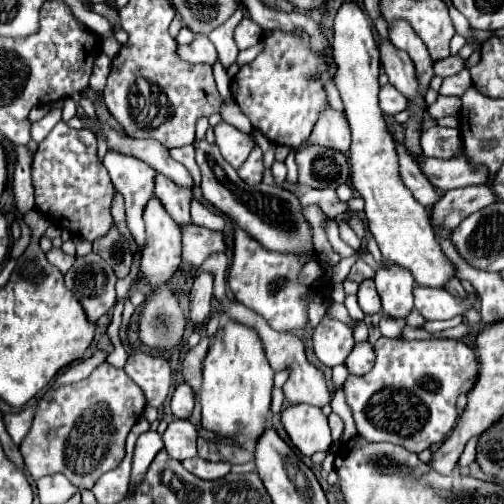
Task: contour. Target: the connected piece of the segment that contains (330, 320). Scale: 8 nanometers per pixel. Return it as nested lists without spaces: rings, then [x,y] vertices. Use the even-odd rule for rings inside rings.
[[[327,312],[323,315],[321,323],[313,329],[315,355],[327,367],[335,367],[343,363],[351,353],[353,345],[355,339],[351,335],[351,329]]]

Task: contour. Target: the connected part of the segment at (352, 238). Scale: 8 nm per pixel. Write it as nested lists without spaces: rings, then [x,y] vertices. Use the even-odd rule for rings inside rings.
[[[345,221],[339,223],[339,231],[341,231],[341,239],[343,239],[347,245],[351,245],[355,251],[359,251],[359,247],[361,247],[361,239],[353,233],[353,229],[351,229]]]

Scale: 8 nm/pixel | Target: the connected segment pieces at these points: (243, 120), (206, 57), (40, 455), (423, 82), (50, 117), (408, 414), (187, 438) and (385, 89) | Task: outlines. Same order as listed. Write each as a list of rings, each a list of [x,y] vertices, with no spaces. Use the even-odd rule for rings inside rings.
[[[231,97],[225,99],[225,105],[223,105],[223,109],[221,109],[221,117],[223,117],[223,121],[235,125],[235,127],[237,127],[239,131],[243,131],[243,133],[251,133],[251,131],[253,131],[249,119],[239,111],[239,105],[235,105]]]
[[[197,33],[189,45],[177,45],[177,55],[189,63],[215,63],[217,51],[207,35]]]
[[[101,363],[87,379],[49,389],[35,415],[35,423],[19,445],[29,475],[37,481],[45,475],[61,473],[73,485],[91,489],[95,481],[115,469],[125,457],[125,439],[145,411],[145,395],[137,383],[117,367]]]
[[[395,23],[395,27],[391,27],[391,31],[389,31],[389,37],[397,49],[405,49],[411,55],[415,69],[417,69],[417,75],[419,75],[421,91],[425,93],[425,89],[429,87],[429,81],[433,77],[433,73],[431,73],[433,61],[427,55],[427,47],[423,47],[423,41],[405,23]]]
[[[51,109],[43,119],[39,119],[37,123],[31,125],[31,137],[33,137],[33,141],[41,143],[59,121],[61,121],[61,111],[59,109]]]
[[[381,337],[375,343],[377,361],[375,367],[365,375],[349,375],[345,381],[347,405],[353,411],[353,419],[359,435],[367,441],[389,441],[401,445],[413,453],[421,453],[433,445],[445,441],[451,429],[457,423],[455,399],[461,393],[467,393],[479,369],[473,349],[457,339],[429,339],[429,341],[391,341]]]
[[[175,419],[169,423],[163,433],[163,443],[171,459],[183,461],[197,455],[197,431],[195,425],[187,419]]]
[[[389,83],[381,87],[379,105],[381,105],[381,111],[385,115],[395,115],[395,113],[407,109],[407,101],[403,101],[403,97],[399,95],[399,91],[395,91],[395,87],[391,87]]]

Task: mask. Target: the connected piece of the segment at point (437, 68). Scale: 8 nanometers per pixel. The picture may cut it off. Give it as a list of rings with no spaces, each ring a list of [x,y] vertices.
[[[451,55],[451,57],[447,57],[447,59],[435,61],[435,63],[433,63],[433,71],[435,71],[435,75],[439,75],[439,77],[449,77],[449,75],[459,73],[459,71],[463,69],[463,65],[465,65],[465,61],[463,61],[461,57]]]

